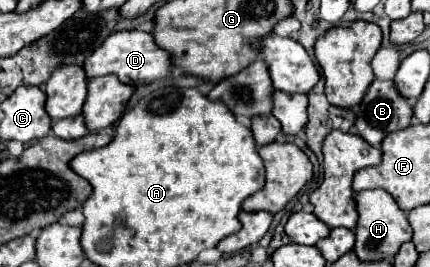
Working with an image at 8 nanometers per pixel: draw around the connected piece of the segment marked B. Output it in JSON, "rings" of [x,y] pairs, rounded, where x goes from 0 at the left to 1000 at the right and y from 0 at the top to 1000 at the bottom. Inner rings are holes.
{"rings":[[[870,300],[837,390],[828,479],[837,509],[874,547],[907,494],[935,487],[958,457],[953,382],[926,352],[912,300]]]}

